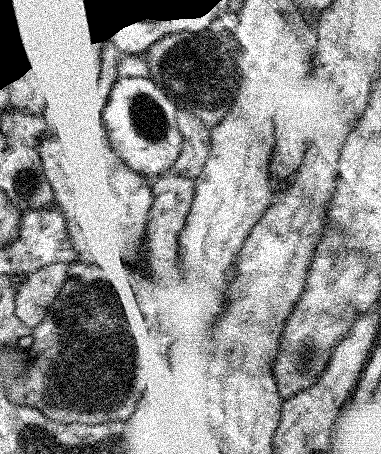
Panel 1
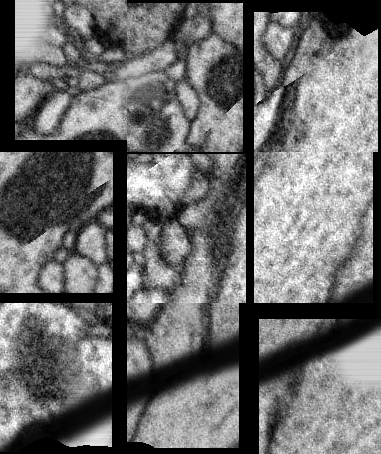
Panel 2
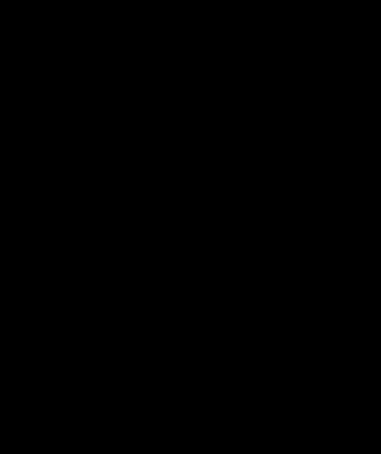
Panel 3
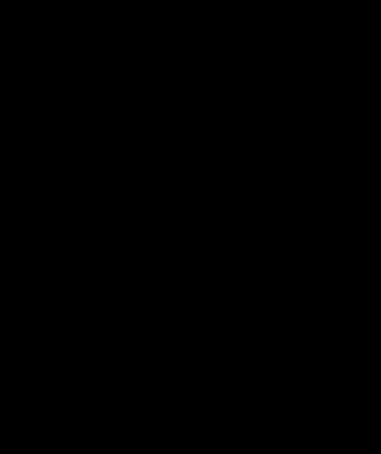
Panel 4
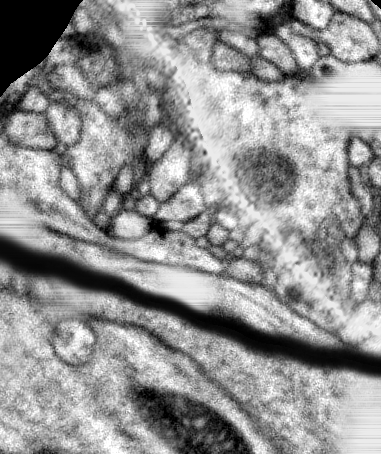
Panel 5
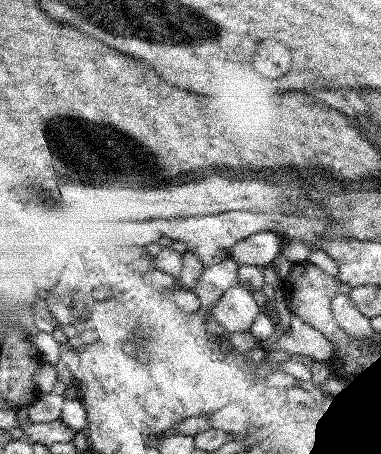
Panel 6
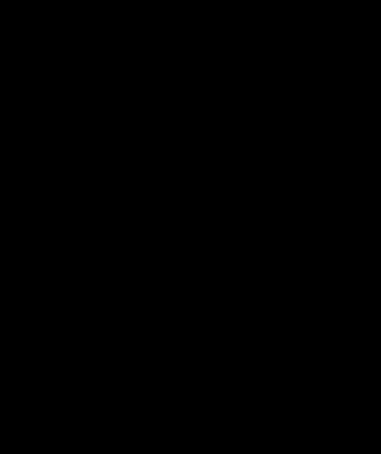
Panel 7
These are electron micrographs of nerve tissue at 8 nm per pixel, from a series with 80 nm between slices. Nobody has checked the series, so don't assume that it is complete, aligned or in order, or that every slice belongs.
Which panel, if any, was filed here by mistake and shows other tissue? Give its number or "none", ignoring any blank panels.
1

